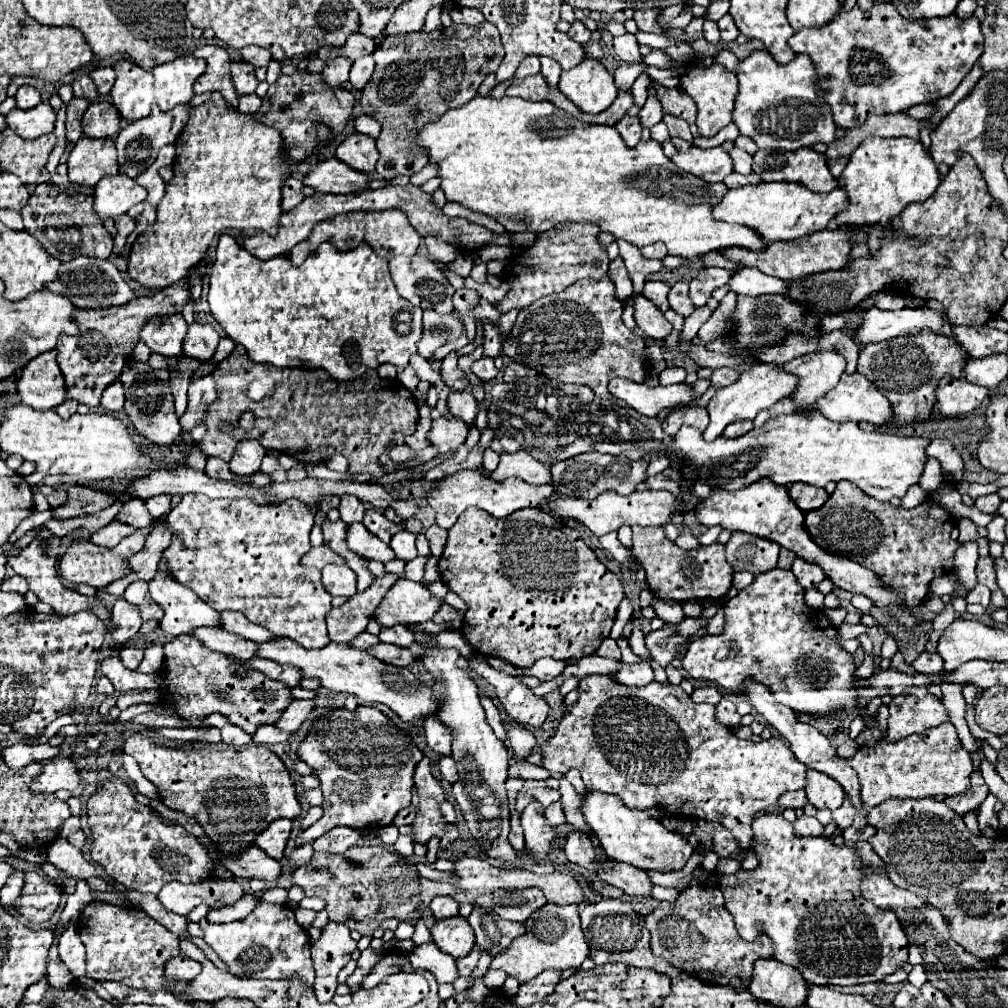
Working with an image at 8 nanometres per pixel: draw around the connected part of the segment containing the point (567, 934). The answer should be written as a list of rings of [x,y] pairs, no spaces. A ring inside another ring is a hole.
[[[547,903],[543,909],[537,909],[527,921],[527,933],[523,937],[519,937],[519,941],[515,941],[515,945],[511,945],[511,949],[507,949],[507,953],[501,953],[499,957],[495,957],[491,961],[491,969],[503,969],[507,975],[517,977],[521,983],[537,977],[541,971],[545,969],[579,969],[581,963],[589,957],[589,945],[585,943],[583,931],[581,931],[581,923],[579,923],[579,911],[577,905],[553,905]]]

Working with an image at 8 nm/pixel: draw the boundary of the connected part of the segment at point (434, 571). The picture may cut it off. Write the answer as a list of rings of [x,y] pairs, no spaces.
[[[431,557],[425,565],[425,575],[423,575],[423,585],[431,585],[433,581],[439,581],[439,569],[437,569],[437,557]]]

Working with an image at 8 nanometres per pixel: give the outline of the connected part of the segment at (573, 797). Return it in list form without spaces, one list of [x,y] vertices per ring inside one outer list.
[[[565,776],[559,780],[560,801],[564,808],[566,820],[569,824],[577,828],[586,828],[580,807],[582,797],[576,792],[575,788],[569,783]]]

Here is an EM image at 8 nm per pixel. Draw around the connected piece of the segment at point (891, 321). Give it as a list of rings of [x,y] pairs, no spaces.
[[[871,307],[863,317],[859,331],[855,333],[855,343],[881,343],[899,335],[915,335],[923,329],[941,333],[943,319],[945,317],[941,317],[937,311],[929,307],[899,311],[881,311],[877,307]]]

